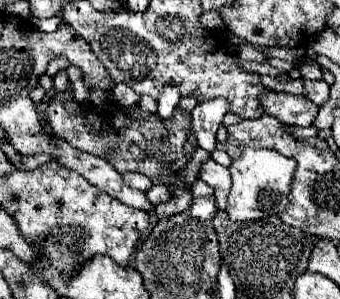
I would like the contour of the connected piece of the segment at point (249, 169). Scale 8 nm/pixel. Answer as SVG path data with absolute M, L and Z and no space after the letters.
M240 148L240 158L232 160L230 174L232 174L232 190L228 194L228 210L232 222L248 222L266 218L272 214L280 214L288 204L290 184L294 180L296 164L294 158L282 156L270 148Z

